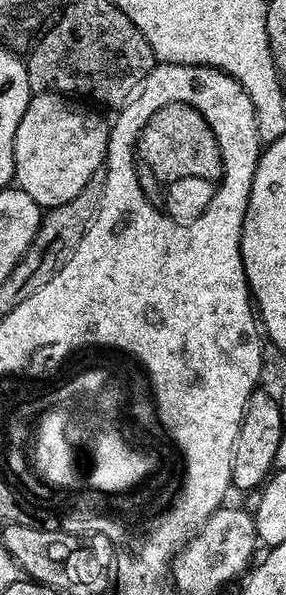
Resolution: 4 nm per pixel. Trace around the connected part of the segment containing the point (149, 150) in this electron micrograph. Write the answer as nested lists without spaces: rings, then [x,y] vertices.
[[[174,103],[158,110],[146,123],[136,143],[136,154],[162,185],[186,177],[218,182],[223,174],[220,147],[208,123],[187,103]]]

